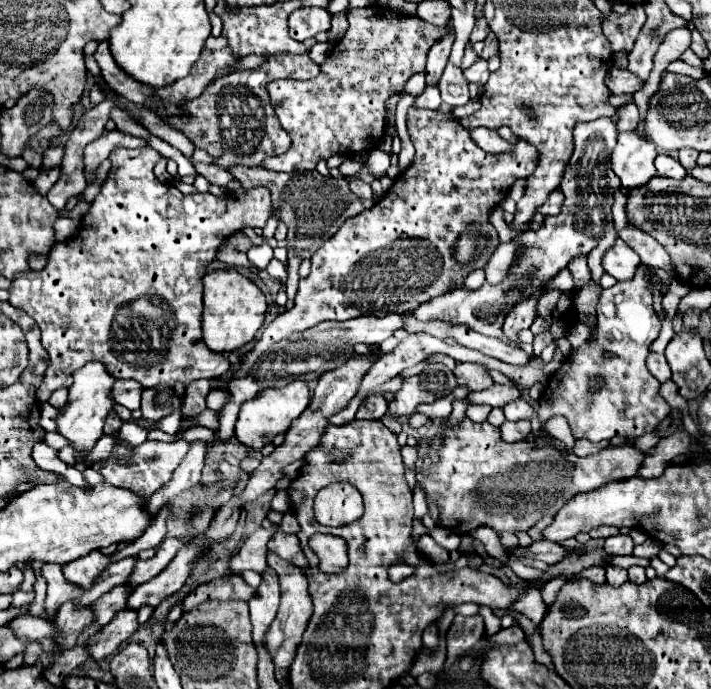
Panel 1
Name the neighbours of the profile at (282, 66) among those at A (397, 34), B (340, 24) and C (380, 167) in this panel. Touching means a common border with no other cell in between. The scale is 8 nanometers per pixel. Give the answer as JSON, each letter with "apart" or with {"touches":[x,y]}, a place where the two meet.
{"A":{"touches":[275,111]},"B":"apart","C":"apart"}

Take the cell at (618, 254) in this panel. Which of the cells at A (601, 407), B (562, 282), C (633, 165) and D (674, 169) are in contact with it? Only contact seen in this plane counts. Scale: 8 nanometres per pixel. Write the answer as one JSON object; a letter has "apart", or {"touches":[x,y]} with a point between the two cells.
{"A":{"touches":[633,277]},"B":"apart","C":"apart","D":"apart"}

